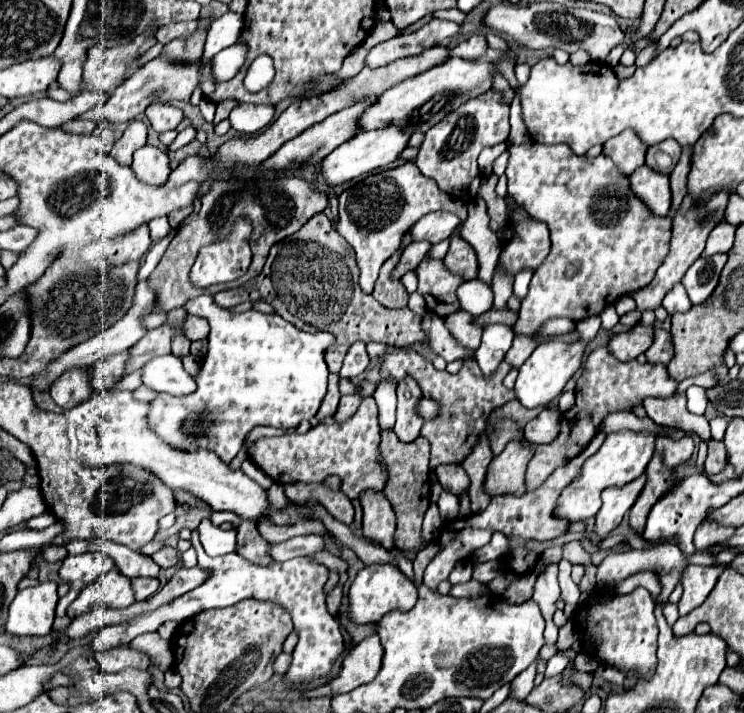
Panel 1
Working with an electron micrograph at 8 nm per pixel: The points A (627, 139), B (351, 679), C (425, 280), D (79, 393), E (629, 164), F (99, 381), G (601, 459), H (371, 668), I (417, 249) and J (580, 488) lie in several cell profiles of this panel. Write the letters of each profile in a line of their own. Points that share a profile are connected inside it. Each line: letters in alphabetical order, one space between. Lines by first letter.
A E
B H
C
D
F
G J
I

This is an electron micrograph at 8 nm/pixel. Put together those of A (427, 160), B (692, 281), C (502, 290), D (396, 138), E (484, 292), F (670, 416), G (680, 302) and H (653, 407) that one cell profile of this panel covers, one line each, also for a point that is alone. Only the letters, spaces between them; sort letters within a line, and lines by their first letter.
A
B
C
D
E
F H
G

